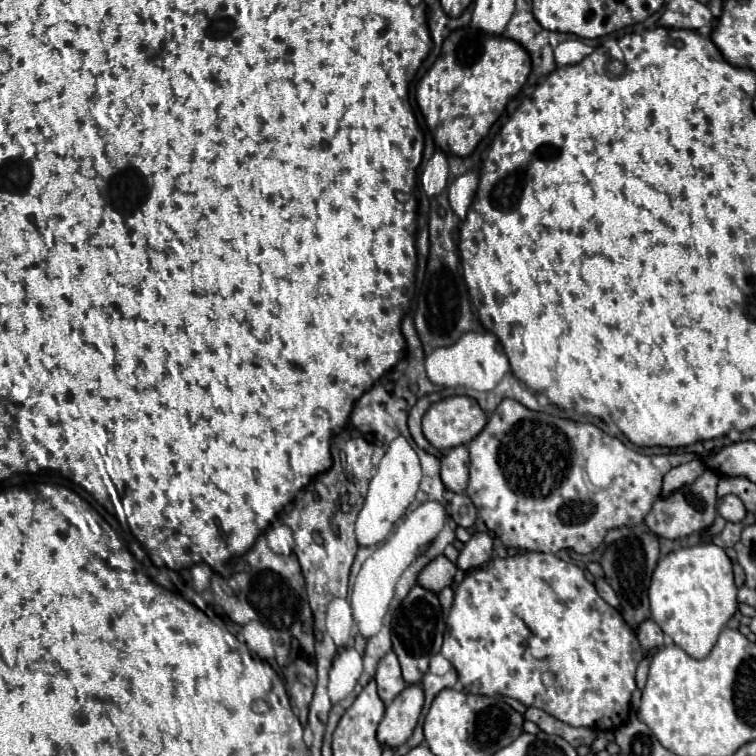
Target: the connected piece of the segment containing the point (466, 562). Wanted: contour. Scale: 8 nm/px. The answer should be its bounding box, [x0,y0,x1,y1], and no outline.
[455,533,493,571]

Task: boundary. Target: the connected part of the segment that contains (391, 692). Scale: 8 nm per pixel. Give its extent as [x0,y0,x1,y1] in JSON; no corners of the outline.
[375,651,405,705]

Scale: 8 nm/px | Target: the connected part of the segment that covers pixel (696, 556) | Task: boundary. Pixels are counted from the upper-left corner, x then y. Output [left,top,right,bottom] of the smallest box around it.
[649,543,737,659]

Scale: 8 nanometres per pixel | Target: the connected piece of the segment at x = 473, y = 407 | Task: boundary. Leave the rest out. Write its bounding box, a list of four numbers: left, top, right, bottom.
[423,397,487,449]

